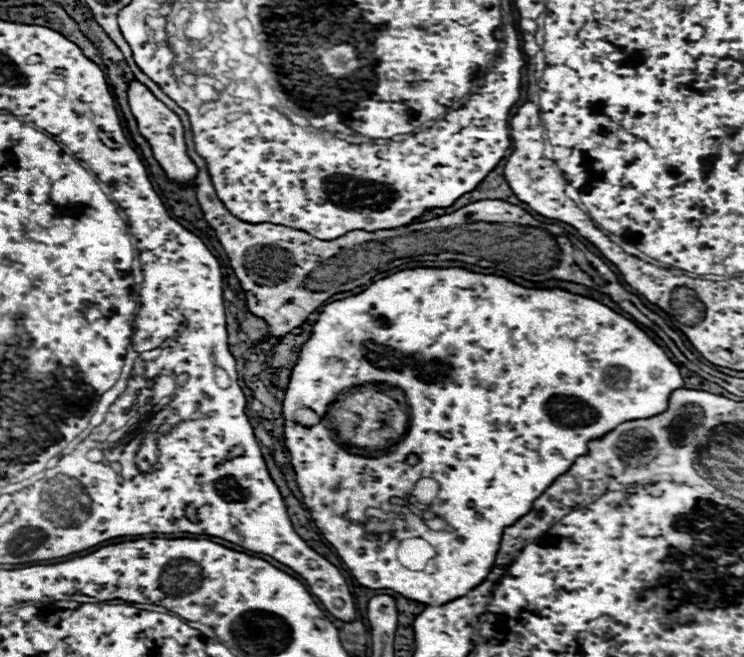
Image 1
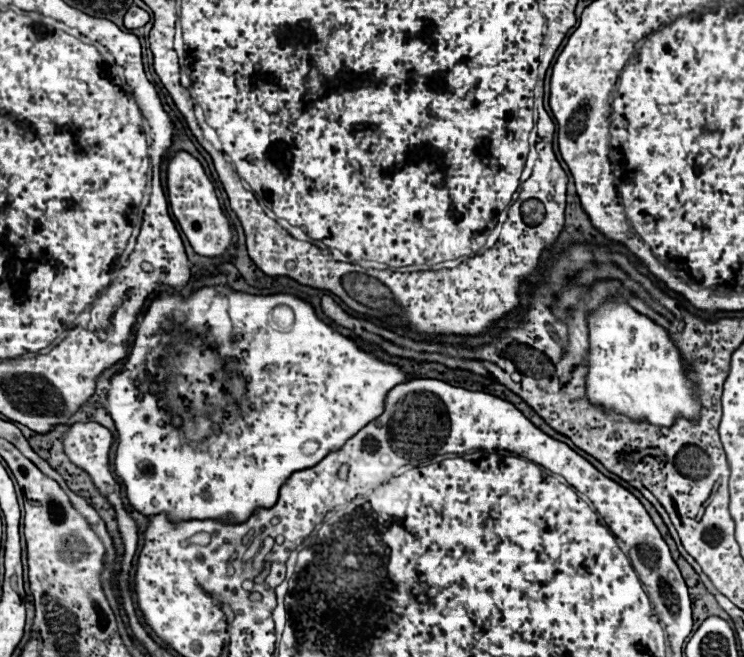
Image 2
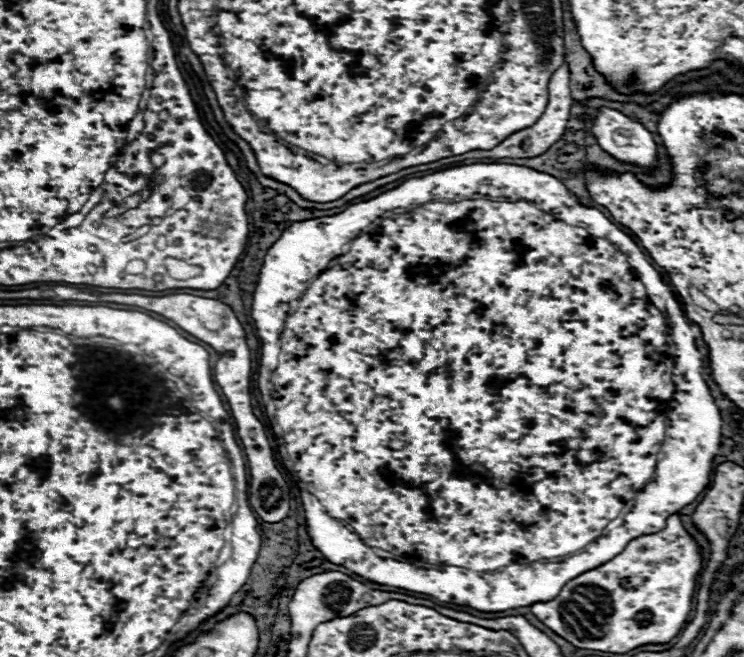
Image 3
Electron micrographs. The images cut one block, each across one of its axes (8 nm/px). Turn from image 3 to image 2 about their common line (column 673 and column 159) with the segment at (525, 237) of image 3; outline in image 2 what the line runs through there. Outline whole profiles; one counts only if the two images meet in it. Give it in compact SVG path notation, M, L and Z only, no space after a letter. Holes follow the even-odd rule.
M218 285L203 286L191 291L186 296L160 292L152 300L148 312L144 314L142 322L138 324L138 328L134 332L132 350L126 356L124 370L116 372L110 378L106 408L108 408L108 412L114 420L114 426L118 430L118 448L116 448L116 458L114 458L114 472L118 474L120 482L124 484L126 498L128 498L130 506L144 516L166 514L172 522L186 522L186 520L222 520L222 522L230 522L230 524L246 522L256 508L270 508L276 504L278 490L288 480L290 474L294 474L296 470L316 466L328 452L342 448L342 444L350 436L354 436L370 420L376 420L384 412L384 400L386 400L386 394L390 392L390 388L394 388L402 382L408 382L408 374L400 366L384 362L374 352L360 348L352 338L340 334L330 324L326 324L322 318L318 318L316 310L312 308L310 302L296 298L294 294L282 292L282 294L270 294L270 296L254 296L254 294L246 294L246 292L236 292L227 285L223 287L226 291L224 293L218 288ZM282 304L290 306L296 314L294 326L287 326L287 330L281 330L282 326L274 326L267 321L270 320L270 310L274 306L282 306ZM206 315L209 318L206 318ZM235 337L242 337L242 340L237 343L229 342ZM160 370L164 374L162 380L160 380ZM234 382L244 382L244 386L236 388L236 394L232 388ZM160 398L164 400L166 406L160 406ZM204 494L210 494L210 498L206 500Z

